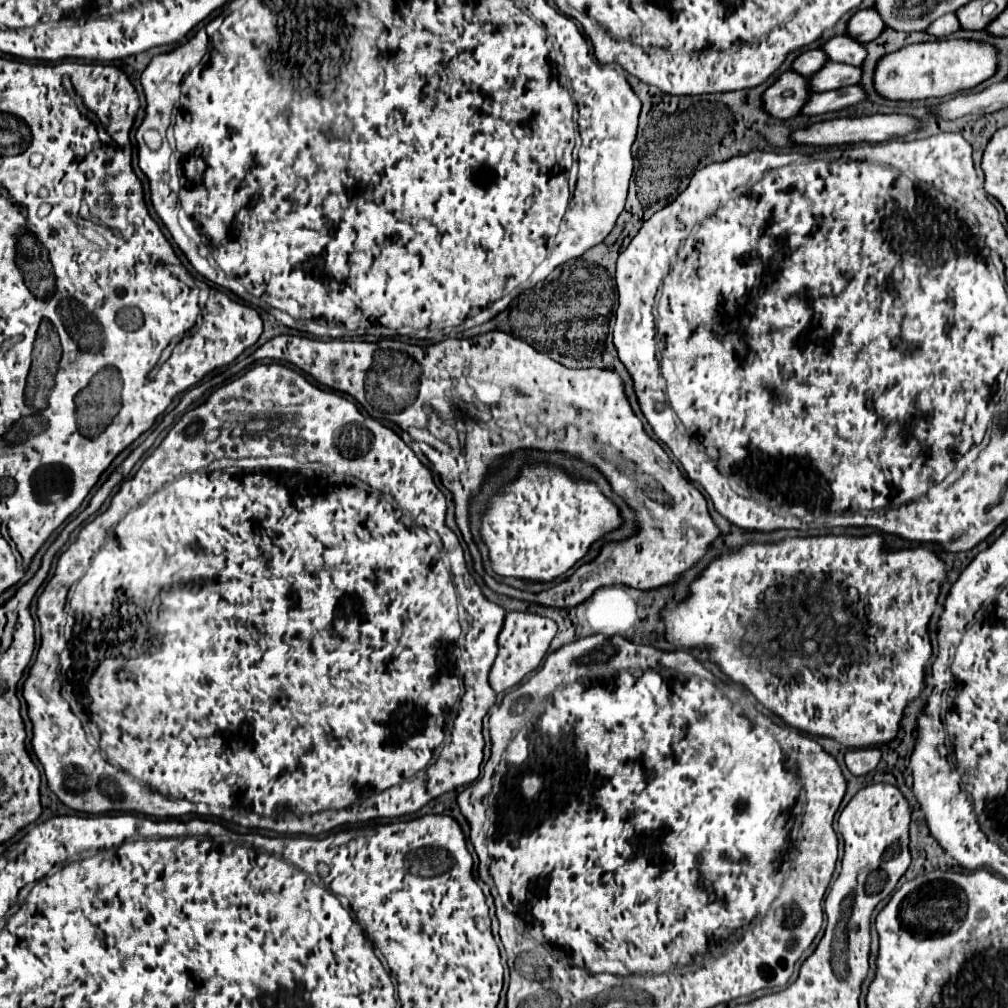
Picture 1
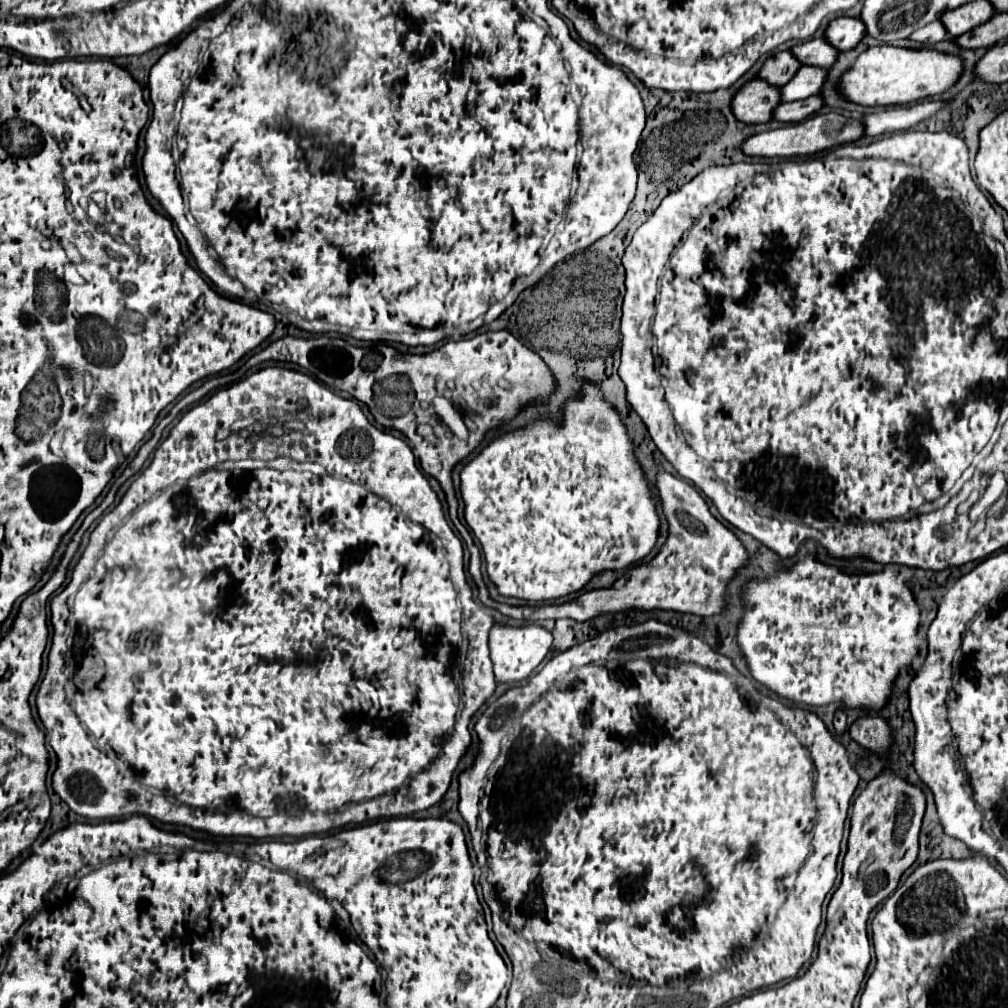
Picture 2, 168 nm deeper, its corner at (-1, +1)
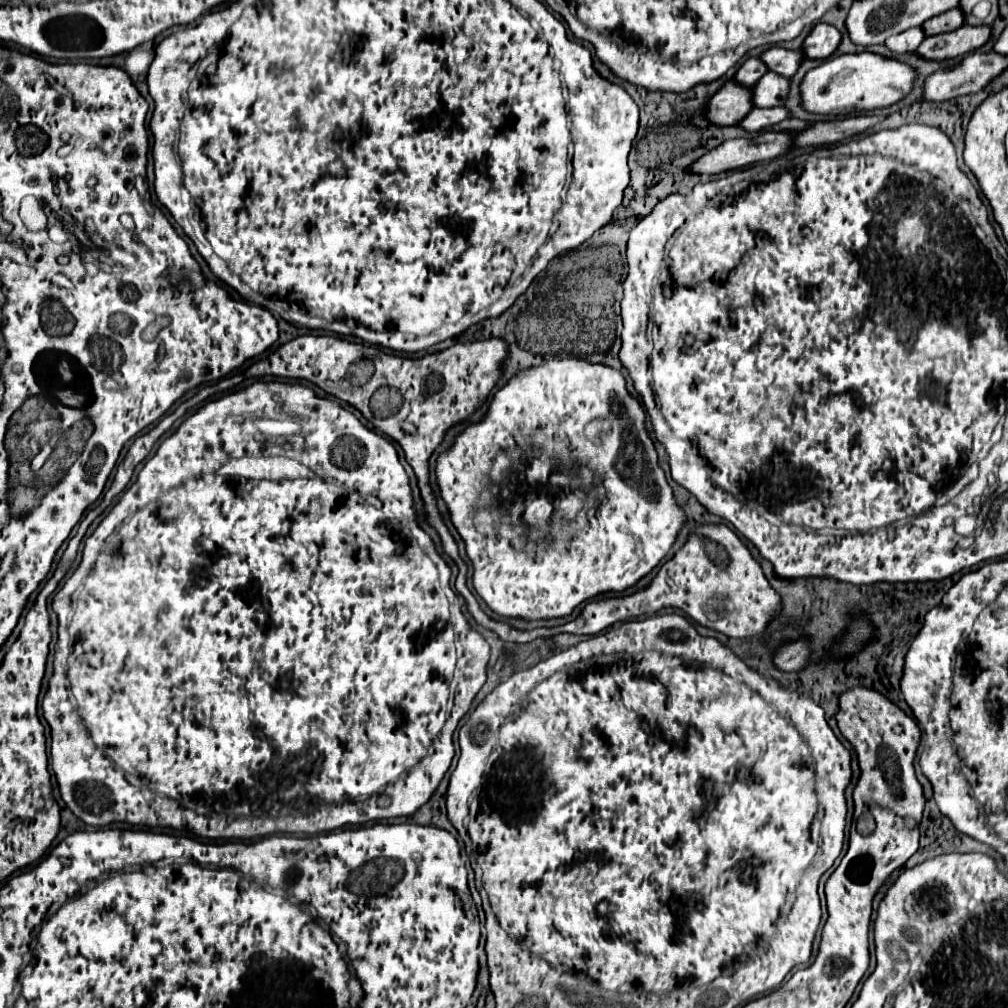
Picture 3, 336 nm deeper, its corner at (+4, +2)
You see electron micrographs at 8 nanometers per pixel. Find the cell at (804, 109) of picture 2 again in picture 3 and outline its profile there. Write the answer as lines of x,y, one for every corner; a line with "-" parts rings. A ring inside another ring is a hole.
784,107
752,109
752,113
748,113
748,117
744,117
744,121
738,123
738,127
742,127
748,133
760,133
760,131
784,121
786,117
788,117
788,111

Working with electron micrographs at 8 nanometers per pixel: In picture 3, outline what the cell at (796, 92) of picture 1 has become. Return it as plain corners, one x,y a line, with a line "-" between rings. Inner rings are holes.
726,81
710,97
704,109
704,117
718,127
738,125
752,111
752,107
752,91
738,85
736,81

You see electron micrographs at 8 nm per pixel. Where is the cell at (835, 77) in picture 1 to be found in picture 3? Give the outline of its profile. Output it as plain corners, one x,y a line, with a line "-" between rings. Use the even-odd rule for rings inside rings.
766,73
752,87
752,103
754,107
778,107
784,105
788,95
790,81
776,73

